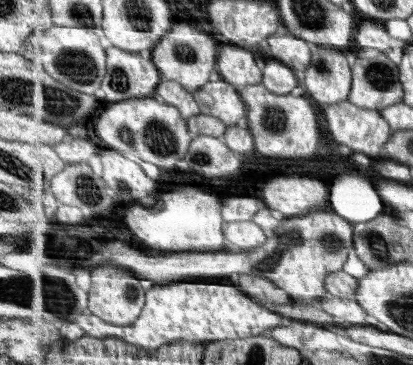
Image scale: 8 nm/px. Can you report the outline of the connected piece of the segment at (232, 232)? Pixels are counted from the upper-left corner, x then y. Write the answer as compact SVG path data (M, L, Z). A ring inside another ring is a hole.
M233 222L225 223L224 234L229 238L227 250L241 252L254 249L267 243L267 236L255 222Z

